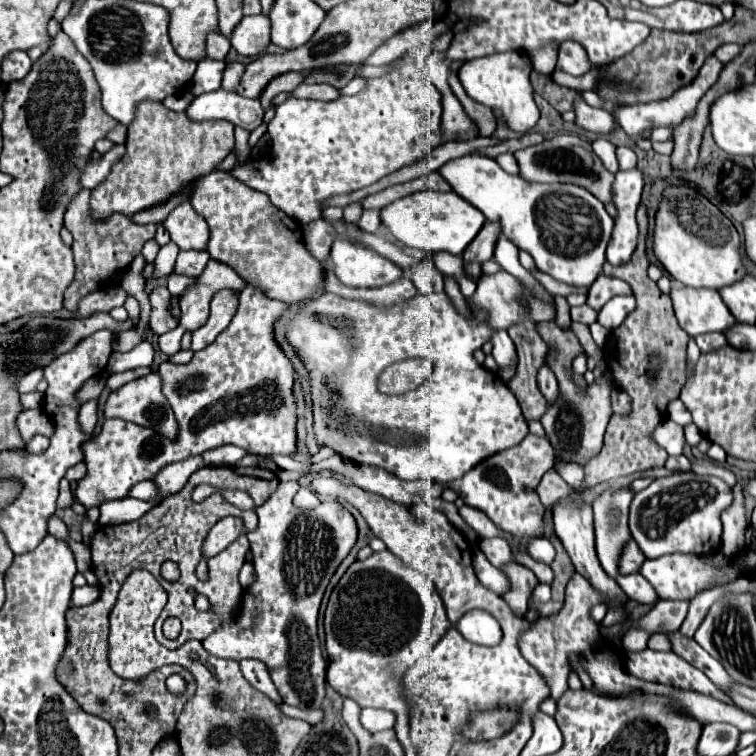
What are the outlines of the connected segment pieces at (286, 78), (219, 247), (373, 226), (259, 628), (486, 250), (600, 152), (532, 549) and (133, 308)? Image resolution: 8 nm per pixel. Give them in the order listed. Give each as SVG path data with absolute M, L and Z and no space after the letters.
M288 72L288 74L282 74L278 76L276 80L272 80L268 86L266 86L266 92L262 92L260 96L260 102L264 108L268 108L272 104L272 98L280 92L292 92L298 84L302 84L302 80L306 78L308 74L296 74L296 72Z
M210 172L208 176L202 176L200 180L194 182L192 192L190 192L190 204L204 216L210 228L210 240L208 240L208 254L230 266L246 284L252 284L254 288L260 288L268 298L272 300L282 300L282 302L304 302L312 296L317 296L317 292L322 286L323 264L320 264L304 246L302 240L302 228L300 224L286 216L284 212L278 212L270 204L270 198L266 194L254 192L252 188L246 188L244 184L238 184L238 180L230 180L226 172Z
M378 210L364 212L362 218L358 220L358 224L360 224L360 230L364 230L364 232L376 232L380 226L380 212Z
M332 500L332 504L318 504L314 510L300 510L292 504L264 504L256 508L256 512L260 520L258 528L248 534L256 578L246 588L246 592L242 592L234 618L222 622L220 628L214 630L202 644L210 654L218 658L254 658L264 662L276 690L286 704L298 708L320 708L326 686L326 660L322 656L320 640L316 634L318 608L332 574L356 544L356 520L336 500Z
M486 222L478 236L470 242L470 246L464 250L464 262L476 260L476 262L486 262L492 260L494 256L494 244L498 240L498 234L502 232L502 226L498 222Z
M598 138L592 142L592 152L600 158L600 162L604 164L604 168L608 168L608 172L616 174L618 172L618 160L616 160L616 146L610 144L606 138Z
M534 538L526 544L526 552L536 560L536 562L544 562L550 564L554 560L554 546L550 544L550 540L546 538Z
M130 298L130 300L126 300L124 308L128 310L128 316L130 316L132 328L136 328L136 326L138 326L138 322L140 322L140 304L138 304L138 300L136 300L136 298Z

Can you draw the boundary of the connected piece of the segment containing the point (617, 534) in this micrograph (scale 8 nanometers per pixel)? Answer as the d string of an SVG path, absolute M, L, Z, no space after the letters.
M628 488L616 492L604 492L594 502L594 528L596 528L596 552L602 568L610 576L618 576L618 558L622 546L630 540L628 532L628 508L632 502Z

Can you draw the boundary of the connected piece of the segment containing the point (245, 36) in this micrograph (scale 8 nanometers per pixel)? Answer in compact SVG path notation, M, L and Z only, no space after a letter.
M264 14L242 18L230 34L232 48L242 56L258 56L270 44L270 20Z

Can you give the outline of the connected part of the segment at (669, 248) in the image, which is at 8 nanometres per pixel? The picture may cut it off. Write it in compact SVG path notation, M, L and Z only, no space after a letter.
M686 182L664 188L654 220L652 250L674 280L714 290L738 282L746 274L740 260L740 246L740 236L732 222L696 188Z

